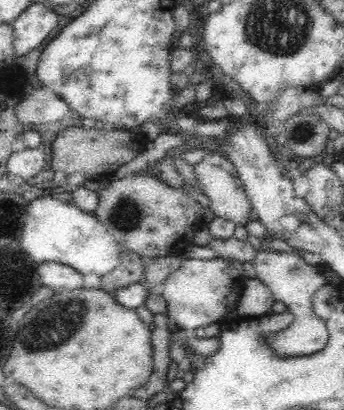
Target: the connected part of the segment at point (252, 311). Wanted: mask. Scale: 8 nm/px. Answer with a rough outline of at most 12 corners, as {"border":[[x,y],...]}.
{"border":[[257,278],[244,280],[238,316],[272,311],[270,289]]}

